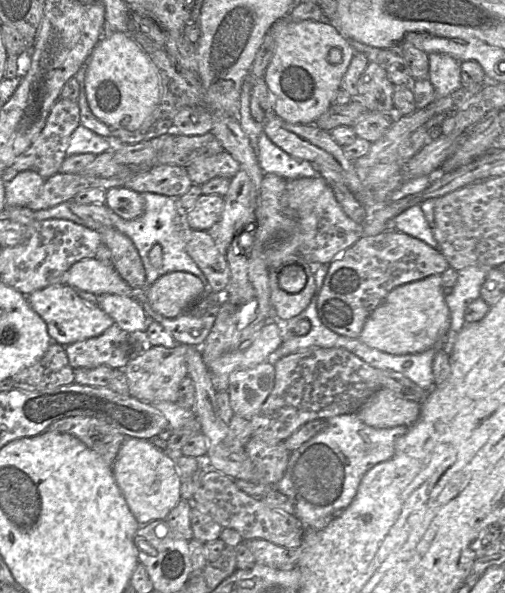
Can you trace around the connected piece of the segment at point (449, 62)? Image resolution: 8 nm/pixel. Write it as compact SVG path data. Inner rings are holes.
M431 53L428 57L428 79L434 87L436 99L444 98L463 86L457 59L443 53Z

